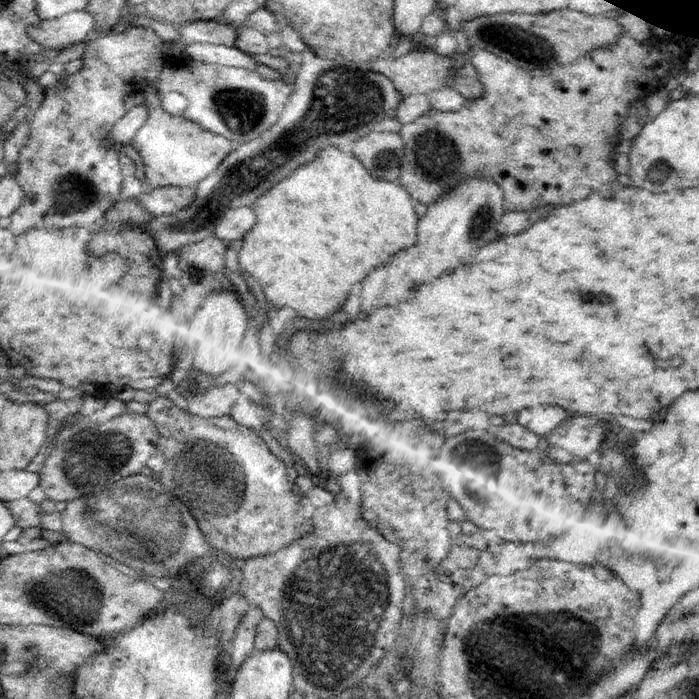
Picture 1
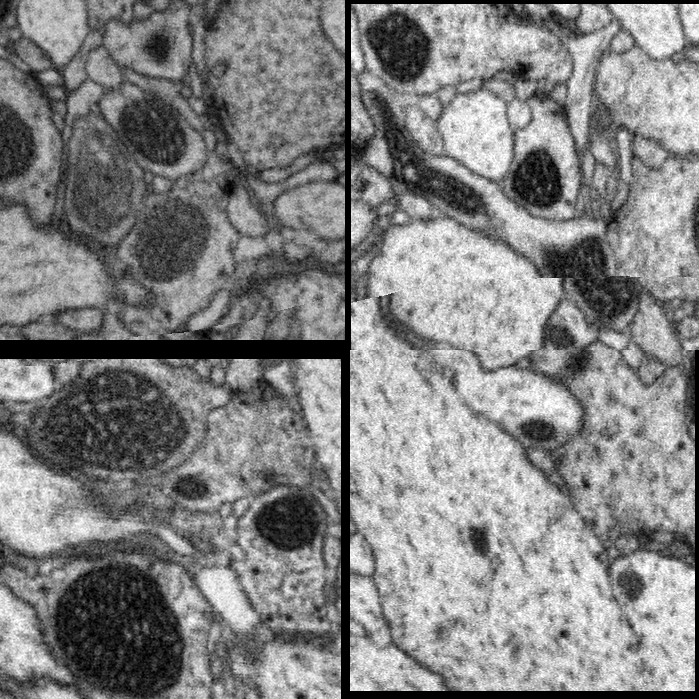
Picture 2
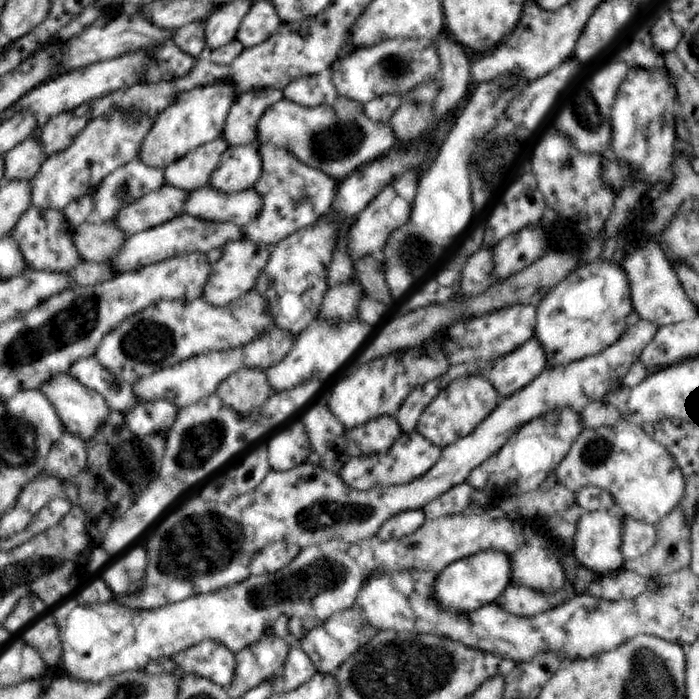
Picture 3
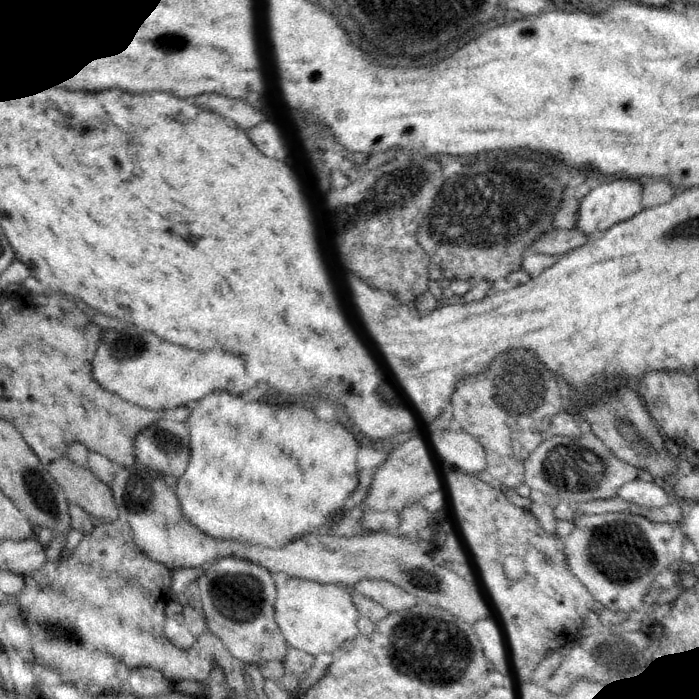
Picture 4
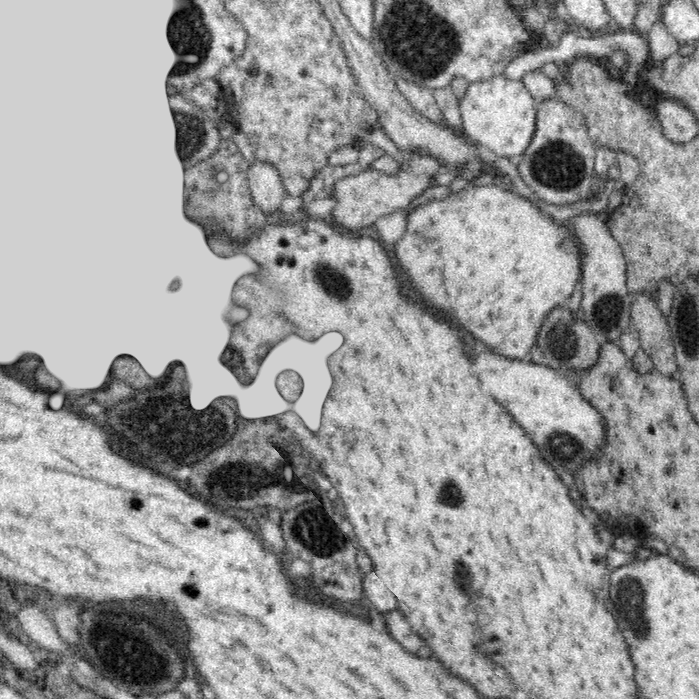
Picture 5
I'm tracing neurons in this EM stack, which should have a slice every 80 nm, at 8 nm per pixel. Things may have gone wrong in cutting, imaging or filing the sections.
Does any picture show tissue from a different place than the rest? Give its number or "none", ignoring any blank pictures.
3

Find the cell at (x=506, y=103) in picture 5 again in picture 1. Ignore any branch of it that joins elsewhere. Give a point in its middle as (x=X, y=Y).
(x=174, y=150)

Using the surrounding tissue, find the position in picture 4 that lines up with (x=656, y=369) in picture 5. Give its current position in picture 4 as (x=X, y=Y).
(x=60, y=458)

